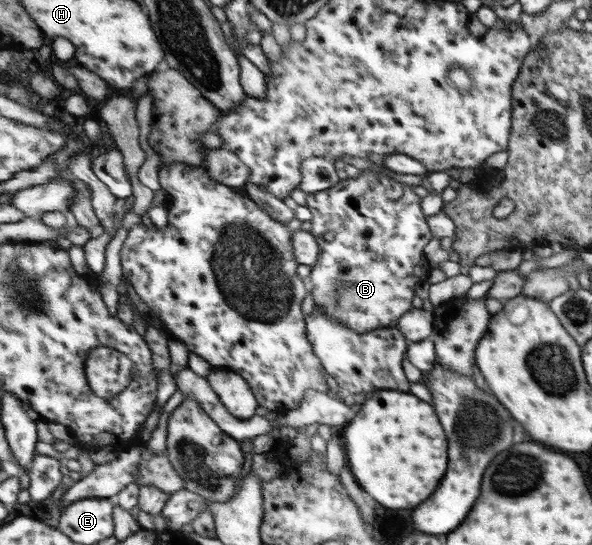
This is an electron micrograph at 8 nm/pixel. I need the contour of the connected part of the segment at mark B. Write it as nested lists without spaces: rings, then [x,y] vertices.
[[[362,171],[357,179],[340,180],[330,189],[307,194],[306,205],[312,212],[309,232],[316,238],[321,251],[318,261],[311,266],[308,279],[315,306],[335,315],[358,333],[398,325],[398,321],[411,311],[412,297],[430,273],[424,247],[433,235],[430,235],[426,216],[420,211],[420,197],[412,190],[412,185],[398,183],[380,173]]]

